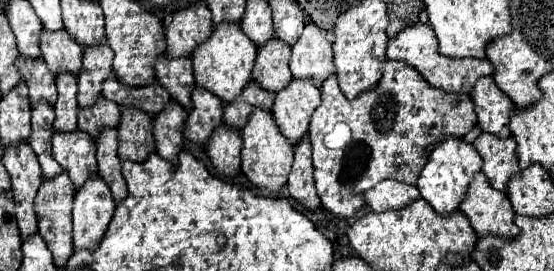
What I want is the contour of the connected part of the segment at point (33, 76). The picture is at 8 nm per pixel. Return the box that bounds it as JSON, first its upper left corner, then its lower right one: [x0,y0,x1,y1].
[17,57,57,105]

